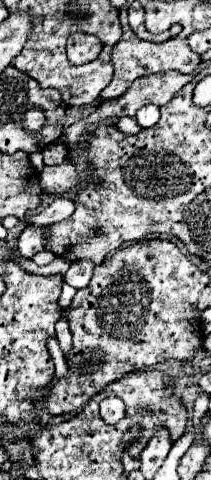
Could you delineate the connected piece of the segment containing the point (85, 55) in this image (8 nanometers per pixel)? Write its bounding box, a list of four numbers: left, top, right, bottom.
[66,34,102,64]

